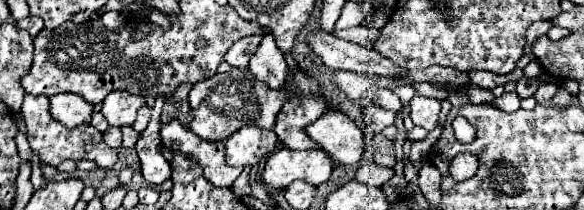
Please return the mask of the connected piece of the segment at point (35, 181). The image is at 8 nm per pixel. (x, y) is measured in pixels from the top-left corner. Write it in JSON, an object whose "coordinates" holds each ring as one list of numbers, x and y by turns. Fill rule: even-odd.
{"coordinates":[[32,151,32,174,30,180,35,190,45,187,47,183,47,181,43,178,39,164,38,155,36,152]]}

